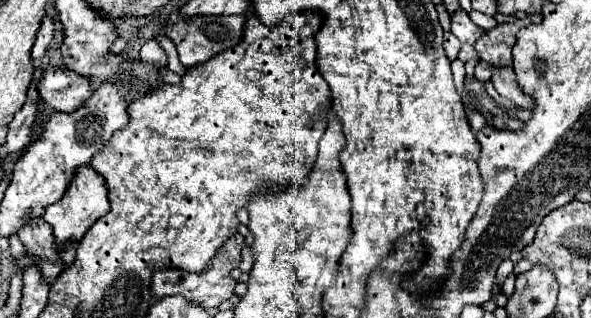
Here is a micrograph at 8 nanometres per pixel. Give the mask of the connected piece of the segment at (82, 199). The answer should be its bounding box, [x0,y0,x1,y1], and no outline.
[44,164,110,266]

